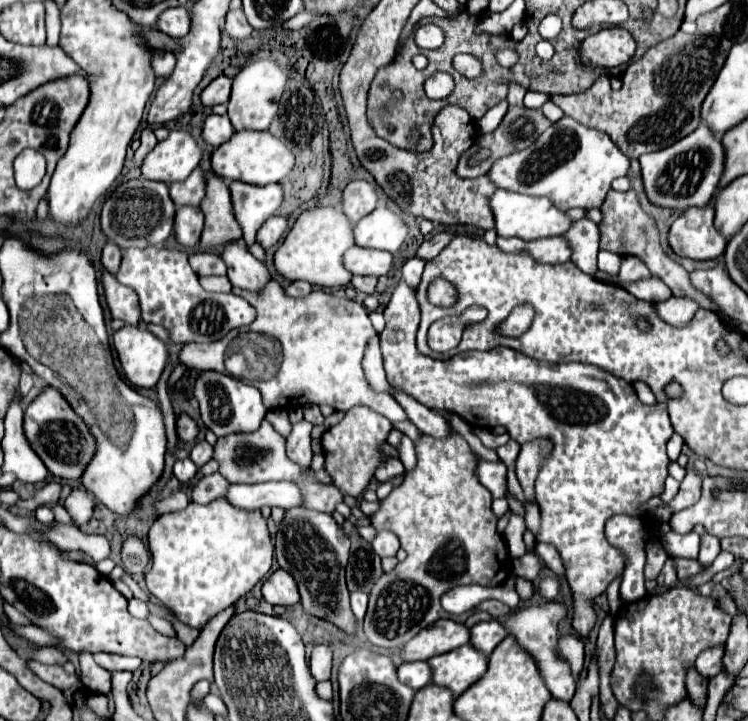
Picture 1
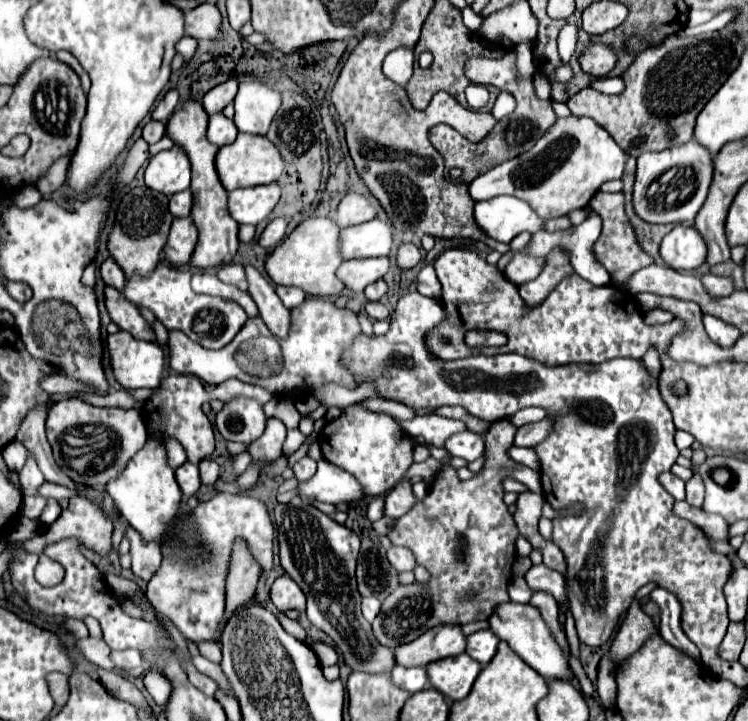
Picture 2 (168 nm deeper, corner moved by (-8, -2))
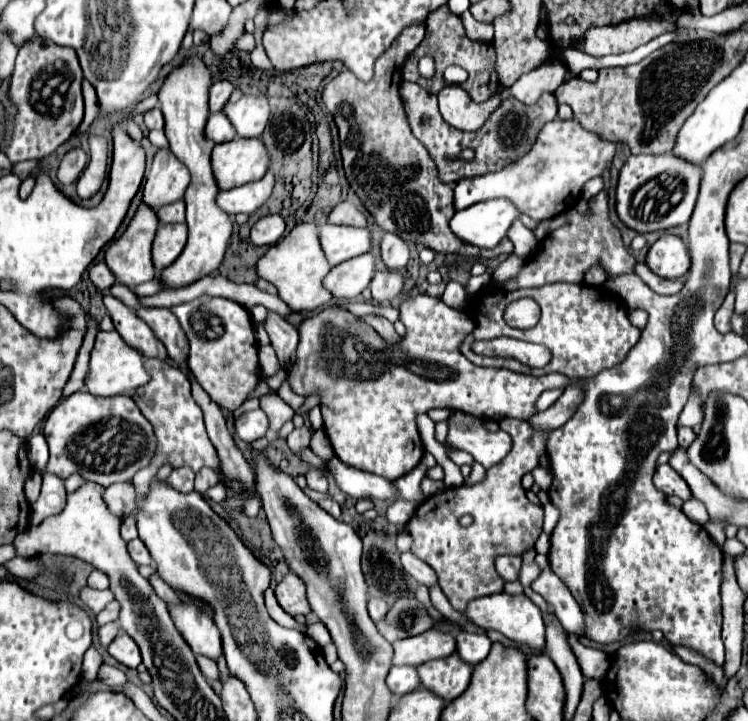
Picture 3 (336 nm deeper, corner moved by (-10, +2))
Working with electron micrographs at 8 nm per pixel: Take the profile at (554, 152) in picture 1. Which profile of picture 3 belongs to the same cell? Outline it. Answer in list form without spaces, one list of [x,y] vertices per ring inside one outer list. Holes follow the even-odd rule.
[[[557,118],[543,126],[533,148],[517,162],[493,174],[459,180],[453,188],[453,204],[455,210],[463,210],[477,202],[507,198],[515,204],[515,208],[519,208],[519,212],[527,214],[535,222],[549,220],[573,208],[581,198],[583,184],[595,176],[601,176],[603,170],[611,164],[613,156],[613,142],[607,142],[597,134],[587,132],[577,120]]]

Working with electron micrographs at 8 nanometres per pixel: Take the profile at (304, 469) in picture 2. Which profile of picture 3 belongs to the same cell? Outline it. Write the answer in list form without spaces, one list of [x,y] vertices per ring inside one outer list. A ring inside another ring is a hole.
[[[313,468],[313,470],[309,470],[307,474],[307,486],[311,488],[311,490],[317,490],[317,492],[327,492],[327,478],[325,478],[325,472],[323,470],[317,470],[317,468]]]

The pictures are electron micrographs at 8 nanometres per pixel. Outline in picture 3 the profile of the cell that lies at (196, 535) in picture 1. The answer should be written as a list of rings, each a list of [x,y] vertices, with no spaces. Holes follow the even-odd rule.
[[[197,602],[179,604],[169,606],[169,612],[175,622],[175,628],[191,646],[193,654],[217,662],[217,658],[221,656],[221,636],[213,618],[203,610],[203,606]]]

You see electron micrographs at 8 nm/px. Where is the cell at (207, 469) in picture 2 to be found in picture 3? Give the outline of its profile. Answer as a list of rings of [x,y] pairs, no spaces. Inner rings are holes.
[[[203,468],[203,470],[197,472],[197,476],[195,476],[195,490],[201,492],[201,494],[205,494],[205,492],[207,492],[211,486],[215,486],[217,482],[219,482],[219,478],[217,478],[215,470]]]

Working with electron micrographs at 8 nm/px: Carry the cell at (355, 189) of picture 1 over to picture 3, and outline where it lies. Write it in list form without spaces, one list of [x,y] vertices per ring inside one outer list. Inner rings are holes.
[[[339,202],[331,214],[327,216],[329,224],[339,224],[339,226],[367,226],[367,218],[363,212],[359,212],[351,202]]]

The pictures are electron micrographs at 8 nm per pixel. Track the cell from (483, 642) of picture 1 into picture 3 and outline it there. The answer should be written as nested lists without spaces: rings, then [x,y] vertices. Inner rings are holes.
[[[461,630],[455,634],[455,640],[457,640],[459,658],[473,666],[479,664],[483,658],[487,658],[491,650],[491,640],[485,634],[473,634],[473,632]]]

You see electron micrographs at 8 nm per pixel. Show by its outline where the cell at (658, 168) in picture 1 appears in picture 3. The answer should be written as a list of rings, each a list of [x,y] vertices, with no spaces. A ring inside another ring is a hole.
[[[673,154],[629,156],[623,168],[619,170],[615,194],[617,216],[627,228],[639,234],[687,224],[695,208],[699,182],[701,182],[701,168],[685,160],[679,160]]]

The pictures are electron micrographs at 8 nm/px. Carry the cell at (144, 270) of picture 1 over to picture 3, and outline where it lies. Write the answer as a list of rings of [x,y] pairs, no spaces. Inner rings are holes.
[[[199,298],[187,304],[173,306],[171,312],[177,316],[183,332],[189,340],[189,368],[195,374],[203,390],[221,408],[233,412],[237,410],[255,386],[259,378],[259,358],[257,340],[253,336],[253,320],[249,310],[227,298]]]

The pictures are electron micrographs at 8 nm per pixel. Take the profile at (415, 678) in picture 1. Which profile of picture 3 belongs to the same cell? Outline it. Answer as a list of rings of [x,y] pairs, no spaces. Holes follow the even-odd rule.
[[[393,666],[387,674],[387,686],[393,694],[403,696],[419,686],[419,674],[415,666]]]

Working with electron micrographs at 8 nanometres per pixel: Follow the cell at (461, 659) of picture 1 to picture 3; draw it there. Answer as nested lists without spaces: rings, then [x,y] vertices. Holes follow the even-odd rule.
[[[451,654],[447,658],[429,660],[421,666],[417,666],[421,686],[429,692],[435,692],[435,696],[441,696],[443,700],[451,702],[457,696],[465,692],[471,680],[473,666],[463,662],[457,654]]]

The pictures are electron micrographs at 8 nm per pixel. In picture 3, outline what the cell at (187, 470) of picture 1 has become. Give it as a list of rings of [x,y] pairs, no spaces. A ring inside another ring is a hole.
[[[175,468],[167,482],[177,490],[177,492],[191,492],[193,490],[193,470],[191,468]]]

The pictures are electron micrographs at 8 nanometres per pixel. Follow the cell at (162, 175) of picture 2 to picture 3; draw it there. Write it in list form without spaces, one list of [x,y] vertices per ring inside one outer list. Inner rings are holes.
[[[161,148],[155,158],[151,172],[145,178],[143,202],[149,208],[161,208],[181,200],[189,184],[189,170],[177,160],[169,148]]]

